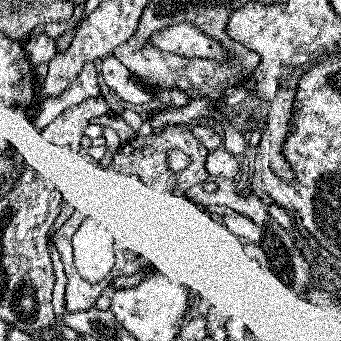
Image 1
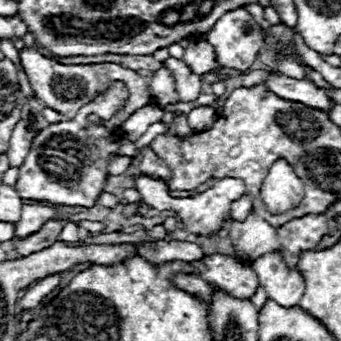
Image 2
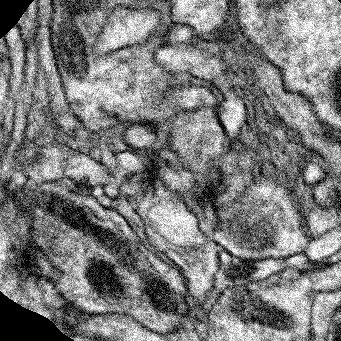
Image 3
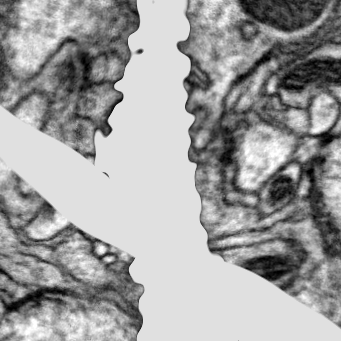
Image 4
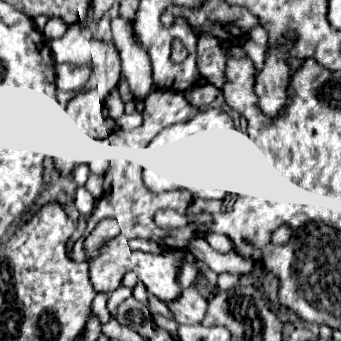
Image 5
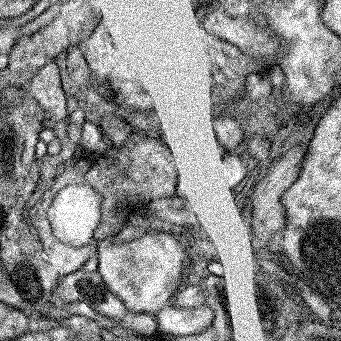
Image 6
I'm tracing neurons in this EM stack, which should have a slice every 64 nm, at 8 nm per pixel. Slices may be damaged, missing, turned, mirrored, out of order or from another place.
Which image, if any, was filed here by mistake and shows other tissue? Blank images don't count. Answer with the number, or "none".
none

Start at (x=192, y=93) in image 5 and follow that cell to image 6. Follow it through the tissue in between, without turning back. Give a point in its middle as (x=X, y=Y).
(x=227, y=129)

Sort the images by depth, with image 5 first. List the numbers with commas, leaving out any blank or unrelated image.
5, 4, 1, 6, 3, 2

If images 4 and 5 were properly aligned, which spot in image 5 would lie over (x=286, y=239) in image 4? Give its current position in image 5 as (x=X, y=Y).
(x=77, y=332)

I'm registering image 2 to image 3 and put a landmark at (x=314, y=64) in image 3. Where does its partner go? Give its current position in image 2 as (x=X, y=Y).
(x=141, y=295)

